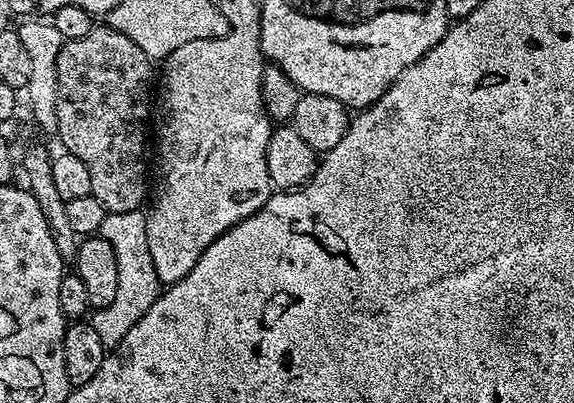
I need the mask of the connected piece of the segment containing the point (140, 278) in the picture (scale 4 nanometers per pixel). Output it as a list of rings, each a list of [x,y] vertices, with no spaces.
[[[141,210],[116,213],[112,216],[112,226],[109,231],[108,246],[116,249],[120,285],[116,289],[116,297],[112,305],[95,310],[92,322],[96,333],[100,333],[102,344],[113,349],[118,346],[124,333],[128,333],[128,329],[132,329],[132,325],[136,325],[136,321],[140,321],[140,317],[144,317],[146,310],[153,305],[154,300],[160,294],[160,284],[156,274],[156,265],[152,261],[152,253],[148,249],[145,214]]]

